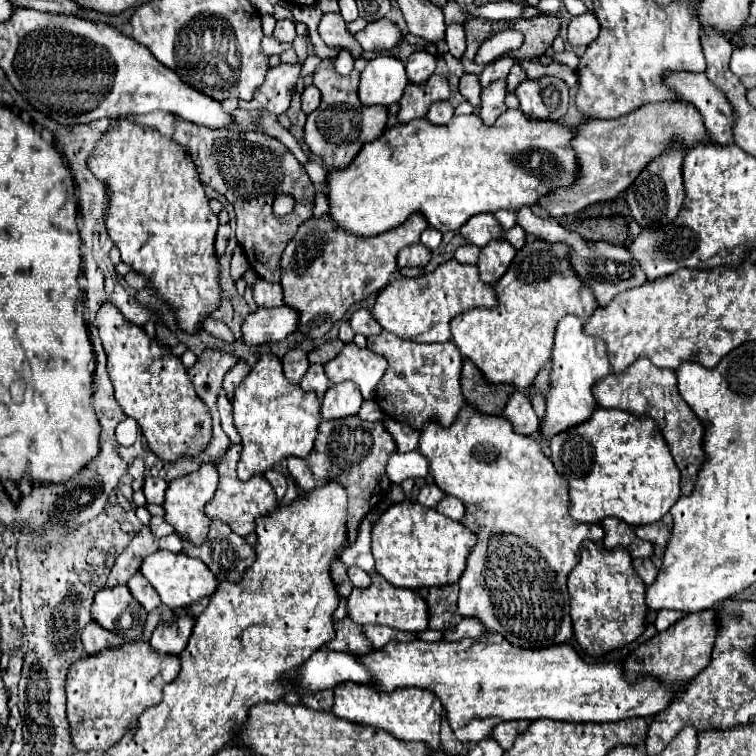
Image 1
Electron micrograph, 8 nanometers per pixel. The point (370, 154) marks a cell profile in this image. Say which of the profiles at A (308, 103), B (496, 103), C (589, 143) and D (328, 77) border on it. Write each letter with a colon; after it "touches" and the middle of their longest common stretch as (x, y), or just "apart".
A: apart
B: touches (486, 122)
C: touches (576, 169)
D: touches (357, 152)

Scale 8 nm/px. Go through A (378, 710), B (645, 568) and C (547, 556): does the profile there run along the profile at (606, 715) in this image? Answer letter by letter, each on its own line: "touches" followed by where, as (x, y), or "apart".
A: touches (408, 687)
B: apart
C: touches (524, 647)

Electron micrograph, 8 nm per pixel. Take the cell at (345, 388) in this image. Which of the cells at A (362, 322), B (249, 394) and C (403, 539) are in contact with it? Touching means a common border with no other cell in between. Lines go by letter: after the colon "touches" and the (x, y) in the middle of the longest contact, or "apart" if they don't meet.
A: apart
B: touches (320, 409)
C: apart

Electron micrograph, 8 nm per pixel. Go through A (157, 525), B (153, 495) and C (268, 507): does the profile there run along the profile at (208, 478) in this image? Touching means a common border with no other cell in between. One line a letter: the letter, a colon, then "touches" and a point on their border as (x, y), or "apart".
A: touches (168, 523)
B: touches (164, 493)
C: touches (213, 494)

